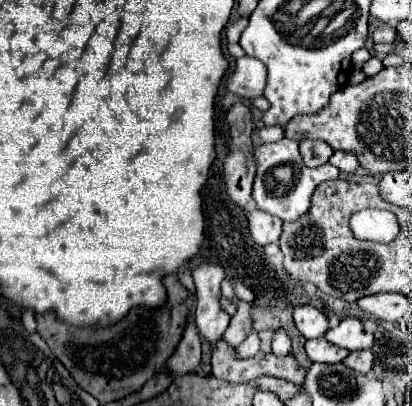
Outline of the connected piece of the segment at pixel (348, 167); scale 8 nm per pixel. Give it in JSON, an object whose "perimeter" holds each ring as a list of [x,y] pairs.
{"perimeter":[[[335,151],[329,159],[331,165],[335,165],[337,169],[345,171],[345,173],[353,173],[357,167],[359,167],[359,161],[353,153],[347,153],[347,151]]]}

